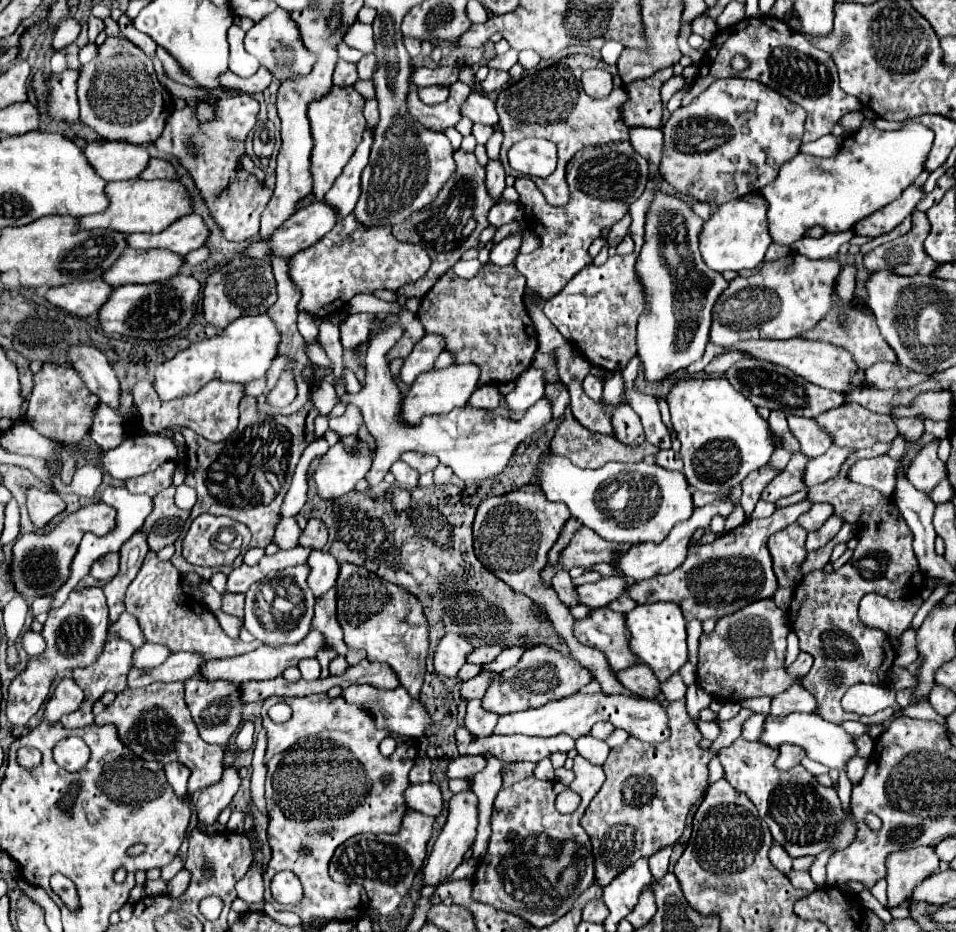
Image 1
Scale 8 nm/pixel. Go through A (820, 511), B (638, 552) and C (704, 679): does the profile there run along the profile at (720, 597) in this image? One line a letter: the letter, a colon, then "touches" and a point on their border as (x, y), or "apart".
A: touches (803, 513)
B: touches (668, 572)
C: touches (743, 607)

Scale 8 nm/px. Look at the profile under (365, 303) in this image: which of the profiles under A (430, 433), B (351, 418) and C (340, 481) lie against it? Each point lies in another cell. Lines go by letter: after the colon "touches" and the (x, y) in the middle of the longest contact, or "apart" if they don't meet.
A: touches (382, 313)
B: apart
C: apart

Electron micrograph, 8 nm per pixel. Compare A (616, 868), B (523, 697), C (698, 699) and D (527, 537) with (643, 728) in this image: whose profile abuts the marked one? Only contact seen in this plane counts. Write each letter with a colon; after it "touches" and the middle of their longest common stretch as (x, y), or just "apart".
A: touches (668, 725)
B: touches (538, 706)
C: apart
D: touches (616, 694)

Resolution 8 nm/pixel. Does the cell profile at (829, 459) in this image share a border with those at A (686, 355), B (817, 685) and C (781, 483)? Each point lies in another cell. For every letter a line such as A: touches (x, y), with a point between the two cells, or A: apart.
A: apart
B: touches (835, 473)
C: touches (802, 472)

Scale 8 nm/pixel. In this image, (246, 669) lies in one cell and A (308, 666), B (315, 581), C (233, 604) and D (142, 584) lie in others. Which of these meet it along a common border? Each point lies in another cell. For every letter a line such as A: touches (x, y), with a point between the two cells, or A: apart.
A: touches (304, 658)
B: apart
C: apart
D: touches (234, 656)

